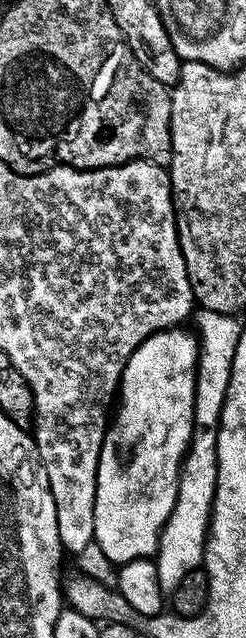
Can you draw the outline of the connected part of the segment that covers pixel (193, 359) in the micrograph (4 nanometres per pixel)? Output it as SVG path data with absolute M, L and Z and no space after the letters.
M182 326L165 328L163 332L152 334L144 342L140 342L140 346L130 355L122 371L122 383L118 385L116 397L116 411L109 421L98 459L96 502L94 503L94 543L100 546L100 550L104 550L106 557L115 566L121 566L133 560L145 560L157 553L162 527L164 522L168 522L172 514L172 506L176 502L178 475L182 473L182 458L186 455L194 433L194 403L196 402L196 378L198 377L198 337L193 331L185 332L184 329L185 327Z

